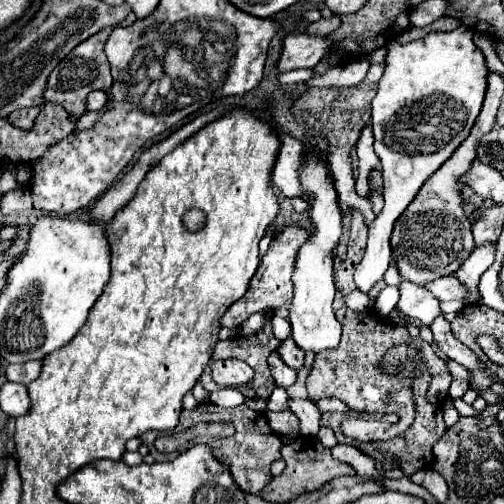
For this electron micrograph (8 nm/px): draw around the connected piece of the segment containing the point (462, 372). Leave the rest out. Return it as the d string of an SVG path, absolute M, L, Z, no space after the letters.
M449 360L447 365L453 378L469 381L470 387L474 389L474 387L471 385L471 374L464 366L456 363L453 360Z

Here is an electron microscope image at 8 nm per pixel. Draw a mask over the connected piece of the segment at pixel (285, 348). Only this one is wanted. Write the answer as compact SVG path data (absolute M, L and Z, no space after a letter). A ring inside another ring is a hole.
M286 339L280 347L278 347L278 355L280 359L292 367L292 369L300 369L302 367L302 361L304 361L304 353L300 353L300 349L296 349L296 343L292 339Z

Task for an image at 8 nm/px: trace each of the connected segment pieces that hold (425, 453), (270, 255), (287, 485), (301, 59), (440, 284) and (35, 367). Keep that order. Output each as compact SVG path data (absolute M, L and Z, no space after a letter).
M416 391L416 419L414 419L414 423L412 423L402 435L398 435L398 437L394 437L394 439L376 441L376 443L370 443L370 441L362 443L362 441L358 441L358 439L346 437L346 435L342 433L342 429L340 429L342 421L346 419L344 413L322 413L322 425L332 427L334 433L336 433L336 439L338 439L340 443L350 443L350 445L362 449L366 455L370 455L370 457L374 457L374 459L380 459L382 455L394 455L394 457L398 457L398 459L400 459L400 465L404 465L402 471L404 471L406 475L410 475L410 473L414 473L414 471L418 471L418 469L426 469L426 467L432 465L432 461L434 461L434 457L432 457L432 447L434 447L434 443L446 433L446 425L444 425L442 415L444 415L444 411L442 411L440 405L428 403L428 401L424 399L424 391Z
M286 227L272 243L270 243L270 249L268 253L262 257L252 281L250 281L250 287L248 287L248 293L236 301L228 313L222 317L222 327L230 327L230 329L236 329L240 327L252 313L256 311L262 311L262 309L278 309L280 305L284 303L290 303L292 297L294 297L294 287L292 287L292 271L294 271L294 265L296 265L296 257L298 257L298 251L300 247L310 239L310 233L302 227Z
M298 437L294 443L282 447L282 459L286 461L286 469L282 475L272 477L272 481L260 491L260 497L272 503L286 503L294 501L302 493L318 491L322 485L332 481L334 477L354 475L354 467L348 463L340 463L330 455L330 449L324 447L316 437Z
M288 35L282 43L282 53L278 59L278 71L312 69L326 55L328 43L314 35Z
M440 277L440 281L434 281L428 285L428 289L440 299L440 301L452 301L452 299L468 299L468 289L456 281L456 277Z
M26 361L26 363L18 363L18 365L8 365L6 379L28 385L34 379L38 379L40 371L42 371L42 361Z

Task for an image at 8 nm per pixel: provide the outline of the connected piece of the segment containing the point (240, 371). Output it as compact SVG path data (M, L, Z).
M216 361L212 365L212 377L222 387L236 387L252 377L252 369L242 361Z

